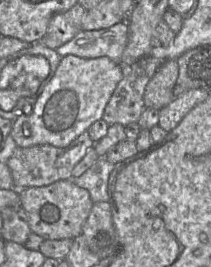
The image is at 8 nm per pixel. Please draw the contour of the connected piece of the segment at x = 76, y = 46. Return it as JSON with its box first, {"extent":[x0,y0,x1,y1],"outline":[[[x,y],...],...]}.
{"extent":[55,22,128,63],"outline":[[[119,22],[109,28],[81,30],[70,41],[55,49],[61,57],[108,57],[119,63],[128,41],[128,23]]]}

